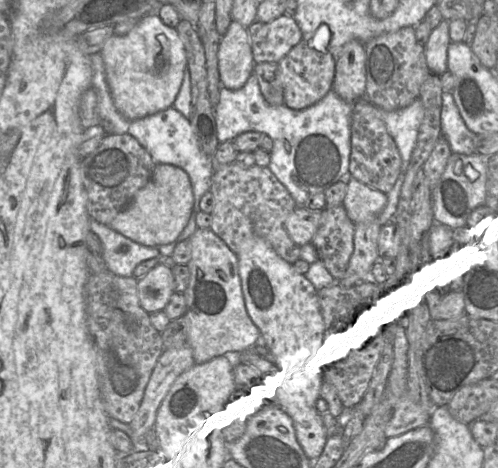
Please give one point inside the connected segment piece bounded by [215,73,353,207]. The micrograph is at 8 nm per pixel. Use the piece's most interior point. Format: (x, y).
(311, 151)

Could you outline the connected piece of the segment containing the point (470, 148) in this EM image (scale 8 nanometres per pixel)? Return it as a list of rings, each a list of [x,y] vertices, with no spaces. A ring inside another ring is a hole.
[[[443,92],[443,136],[454,154],[473,156],[477,153],[478,136],[468,129],[452,93]]]

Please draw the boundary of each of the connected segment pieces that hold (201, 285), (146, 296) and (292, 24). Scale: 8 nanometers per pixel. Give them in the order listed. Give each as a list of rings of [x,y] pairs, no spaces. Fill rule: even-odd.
[[[198,228],[188,239],[191,259],[187,263],[190,271],[189,283],[183,295],[186,300],[188,346],[192,349],[195,364],[206,363],[229,352],[250,352],[254,346],[263,344],[259,329],[251,321],[245,306],[237,255],[210,228]]]
[[[158,264],[137,280],[137,291],[141,307],[150,315],[164,311],[175,293],[175,279],[172,268]]]
[[[286,14],[269,23],[255,21],[247,30],[255,64],[279,63],[302,40],[297,22]]]

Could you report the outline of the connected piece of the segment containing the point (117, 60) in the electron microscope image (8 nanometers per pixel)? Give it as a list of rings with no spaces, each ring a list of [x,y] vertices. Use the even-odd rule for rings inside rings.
[[[157,13],[142,17],[125,35],[111,36],[100,51],[114,105],[127,120],[136,120],[173,107],[187,67],[184,44],[175,28],[163,23]]]

